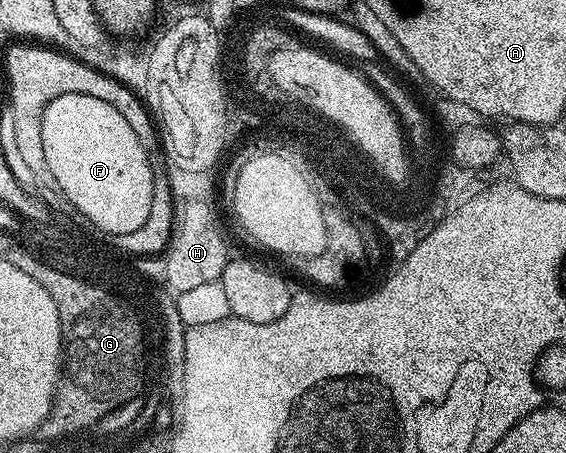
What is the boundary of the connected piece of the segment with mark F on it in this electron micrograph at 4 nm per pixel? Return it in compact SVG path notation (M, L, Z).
M65 93L65 97L59 98L52 104L52 114L55 119L43 118L43 139L37 147L47 147L47 160L44 163L51 163L51 171L59 175L59 183L63 183L63 198L68 204L72 203L80 211L82 218L95 219L95 229L99 227L111 227L111 231L131 231L131 227L139 227L143 219L147 219L147 207L151 207L151 171L147 171L147 159L143 159L143 151L139 151L139 143L135 143L135 135L131 135L131 127L127 127L129 121L123 123L119 119L121 113L115 115L117 110L111 111L107 103L99 103L99 99L83 99L83 95L76 93Z

